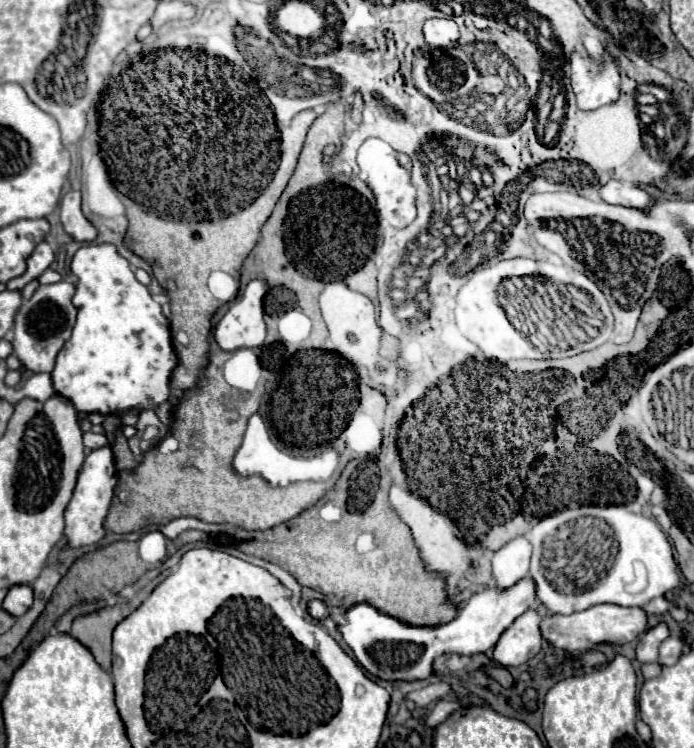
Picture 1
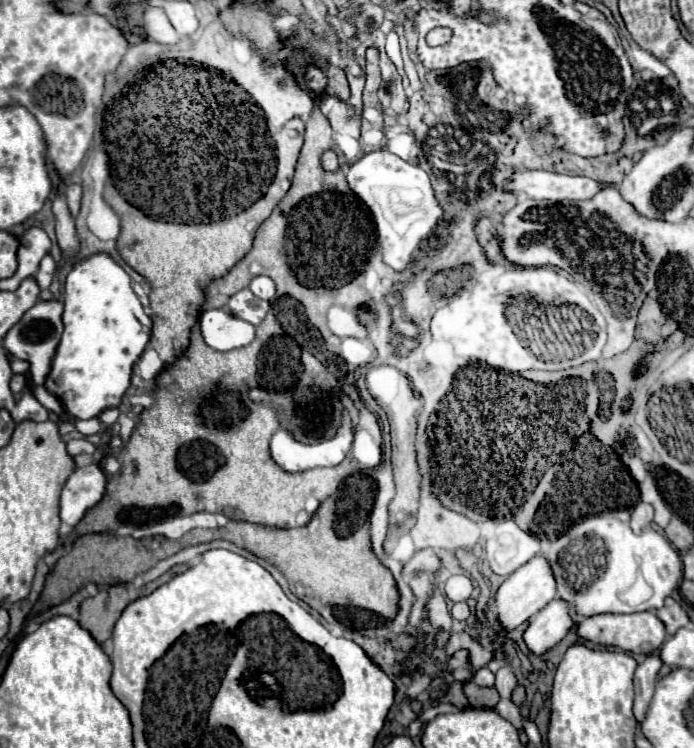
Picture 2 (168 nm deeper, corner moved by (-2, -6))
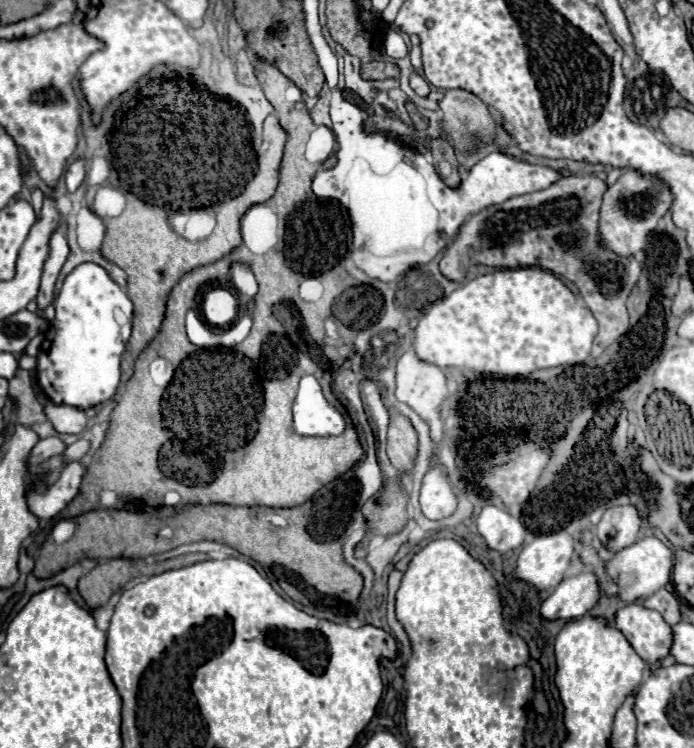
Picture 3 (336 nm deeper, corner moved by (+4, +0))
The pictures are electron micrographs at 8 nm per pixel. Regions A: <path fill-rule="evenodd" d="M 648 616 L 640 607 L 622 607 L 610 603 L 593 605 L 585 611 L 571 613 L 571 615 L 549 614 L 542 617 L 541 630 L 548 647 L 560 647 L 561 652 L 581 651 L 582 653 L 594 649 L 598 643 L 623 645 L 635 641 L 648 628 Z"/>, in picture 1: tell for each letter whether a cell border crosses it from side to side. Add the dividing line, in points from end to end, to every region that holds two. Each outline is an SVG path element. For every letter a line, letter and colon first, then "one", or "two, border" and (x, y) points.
A: one

